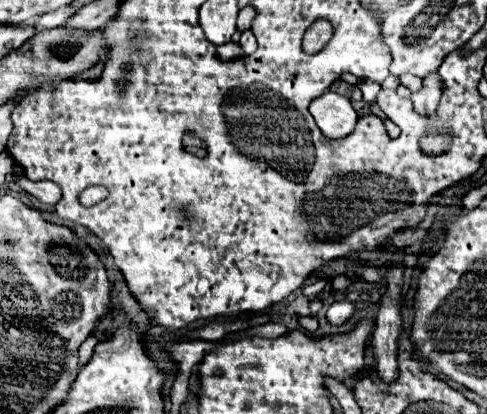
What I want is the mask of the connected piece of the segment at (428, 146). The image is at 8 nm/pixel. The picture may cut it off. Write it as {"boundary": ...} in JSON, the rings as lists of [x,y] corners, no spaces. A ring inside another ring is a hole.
{"boundary":[[[437,132],[437,134],[423,134],[421,140],[419,140],[419,148],[421,152],[425,154],[433,154],[433,156],[439,156],[443,152],[449,150],[449,132]]]}

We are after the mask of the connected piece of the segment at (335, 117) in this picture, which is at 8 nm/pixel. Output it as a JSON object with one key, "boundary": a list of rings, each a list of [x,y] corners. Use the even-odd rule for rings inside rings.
{"boundary":[[[325,92],[309,106],[319,130],[325,138],[345,138],[357,124],[357,114],[351,102],[335,92]]]}

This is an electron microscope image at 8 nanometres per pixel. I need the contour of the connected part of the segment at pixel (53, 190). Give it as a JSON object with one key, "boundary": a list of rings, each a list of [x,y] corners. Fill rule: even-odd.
{"boundary":[[[19,176],[17,184],[43,204],[55,206],[61,200],[61,188],[53,182],[29,182],[25,176]]]}

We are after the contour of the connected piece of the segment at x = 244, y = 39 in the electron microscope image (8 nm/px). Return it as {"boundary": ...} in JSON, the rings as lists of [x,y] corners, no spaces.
{"boundary":[[[245,30],[245,32],[241,34],[239,44],[241,44],[241,48],[243,48],[243,56],[249,56],[249,54],[253,54],[253,52],[257,50],[257,40],[255,40],[255,36],[253,36],[251,30]]]}

